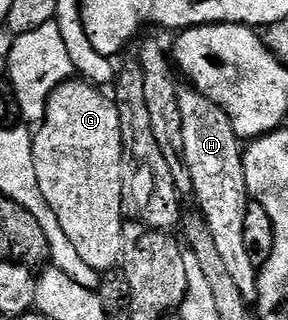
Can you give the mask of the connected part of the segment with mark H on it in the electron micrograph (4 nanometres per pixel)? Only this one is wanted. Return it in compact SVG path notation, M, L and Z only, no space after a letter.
M184 89L180 92L182 109L182 129L186 144L186 165L192 178L190 190L196 194L199 214L204 216L210 233L214 233L214 242L226 270L249 301L255 300L258 268L246 254L246 244L242 228L246 221L246 209L250 202L246 173L244 172L244 153L242 140L234 133L230 117L210 97L195 89Z

